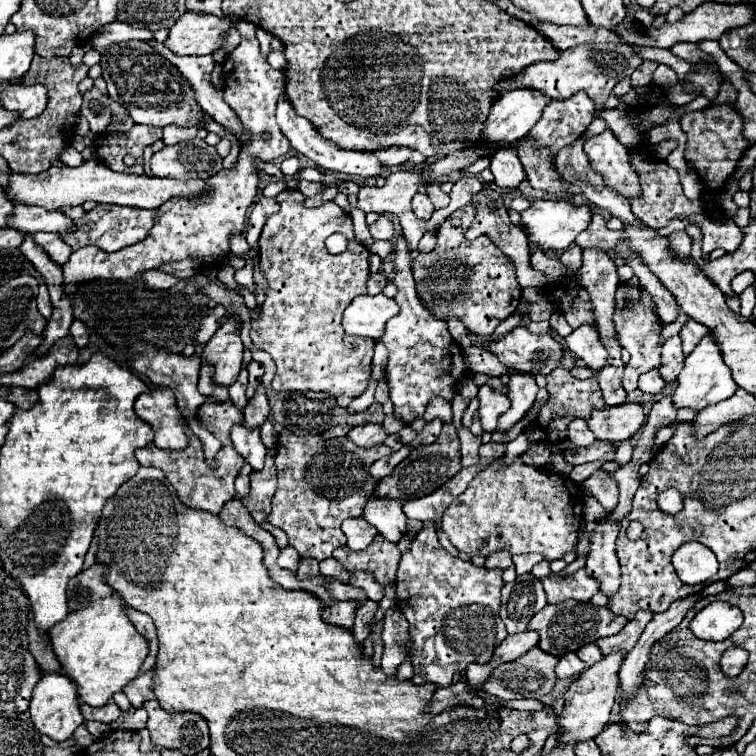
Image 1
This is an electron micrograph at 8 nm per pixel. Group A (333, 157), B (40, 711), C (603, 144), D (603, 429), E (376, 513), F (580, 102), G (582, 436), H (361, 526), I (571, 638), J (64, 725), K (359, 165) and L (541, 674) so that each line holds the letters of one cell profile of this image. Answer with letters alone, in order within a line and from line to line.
A K
B J
C
D
E
F
G
H
I
L

